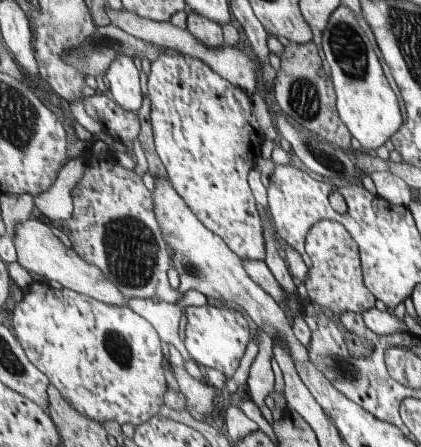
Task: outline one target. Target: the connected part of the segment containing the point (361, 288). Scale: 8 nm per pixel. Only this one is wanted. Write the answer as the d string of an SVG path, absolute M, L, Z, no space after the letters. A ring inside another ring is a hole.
M323 219L311 230L306 240L306 251L311 257L309 278L303 283L308 289L311 302L317 303L327 309L330 315L341 313L363 313L367 309L374 308L375 296L363 284L362 266L360 265L360 250L353 237L339 221Z

